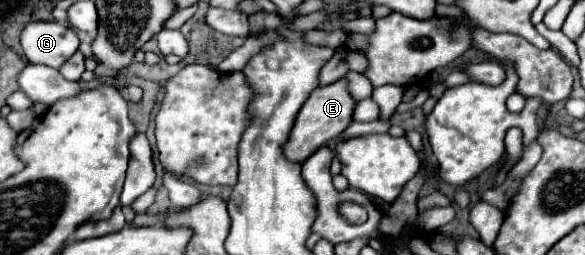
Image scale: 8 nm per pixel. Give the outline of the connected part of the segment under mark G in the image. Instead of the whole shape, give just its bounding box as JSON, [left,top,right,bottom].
[21,22,79,68]

